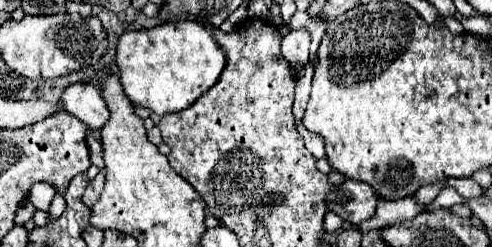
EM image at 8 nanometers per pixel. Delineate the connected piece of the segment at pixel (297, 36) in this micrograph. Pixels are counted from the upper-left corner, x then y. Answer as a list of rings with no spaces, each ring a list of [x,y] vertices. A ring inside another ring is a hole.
[[[290,31],[282,39],[280,51],[290,65],[298,67],[308,61],[308,45],[310,45],[310,35],[306,31]]]

